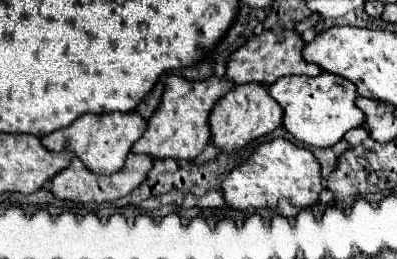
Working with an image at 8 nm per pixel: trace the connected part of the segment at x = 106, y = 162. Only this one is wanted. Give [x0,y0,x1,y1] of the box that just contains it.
[41,111,147,175]

